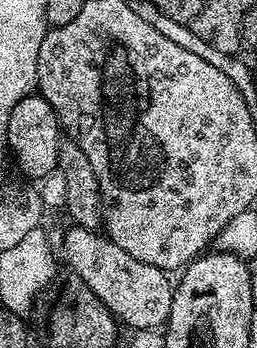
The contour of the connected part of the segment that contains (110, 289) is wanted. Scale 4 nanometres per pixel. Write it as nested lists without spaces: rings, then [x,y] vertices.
[[[70,227],[65,236],[65,260],[68,271],[73,272],[92,292],[108,306],[122,325],[130,330],[164,329],[169,322],[173,301],[174,281],[169,281],[170,273],[163,268],[147,266],[127,254],[105,234],[98,234],[91,228]]]

